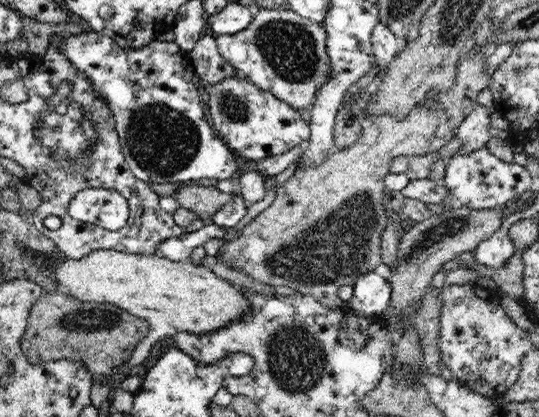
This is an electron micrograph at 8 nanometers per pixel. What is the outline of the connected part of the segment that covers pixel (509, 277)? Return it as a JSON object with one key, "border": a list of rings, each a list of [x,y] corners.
{"border":[[[520,254],[512,255],[502,268],[494,269],[478,263],[468,264],[466,268],[475,270],[479,275],[494,278],[498,289],[503,290],[514,298],[522,295],[521,275],[523,271],[522,257]]]}

